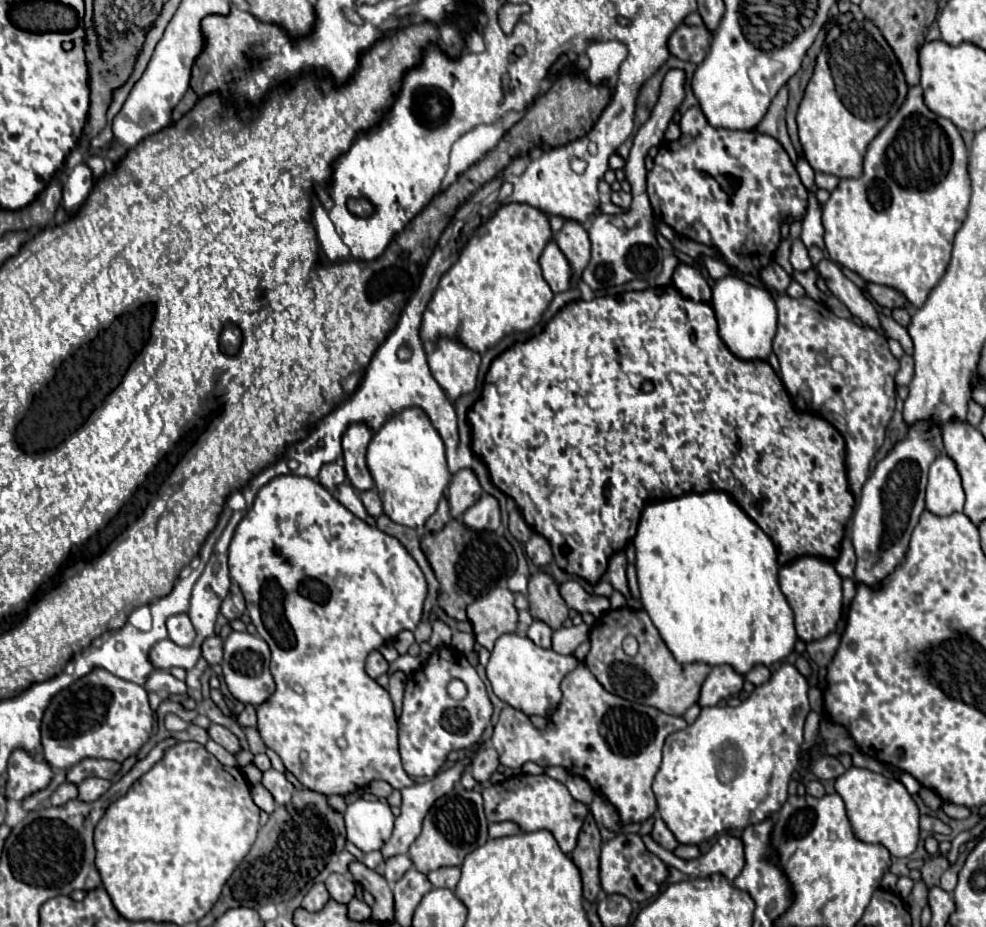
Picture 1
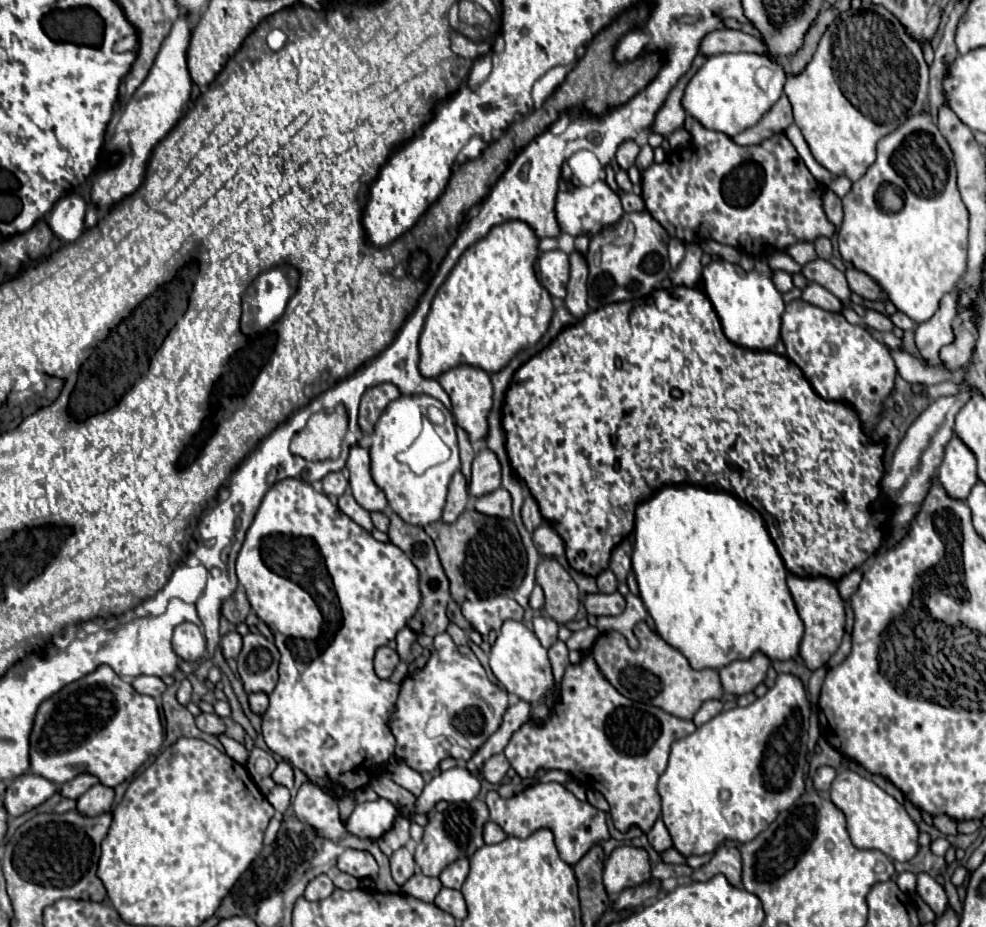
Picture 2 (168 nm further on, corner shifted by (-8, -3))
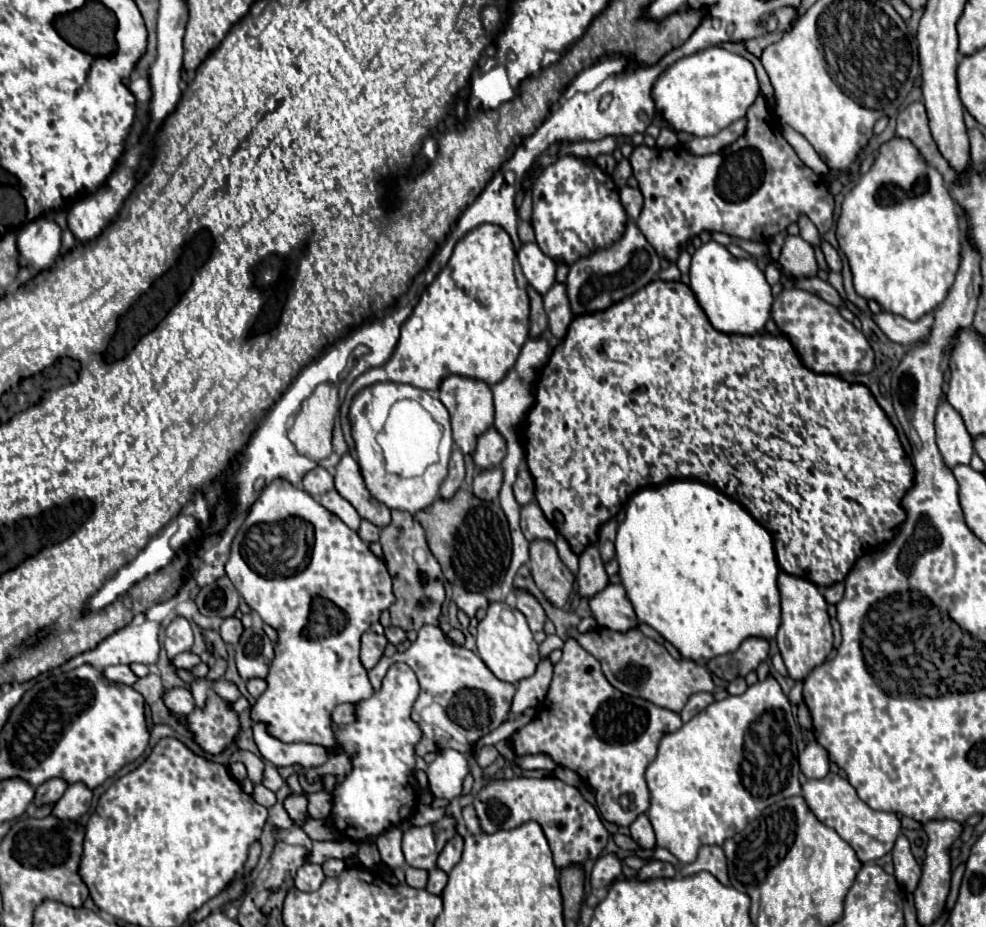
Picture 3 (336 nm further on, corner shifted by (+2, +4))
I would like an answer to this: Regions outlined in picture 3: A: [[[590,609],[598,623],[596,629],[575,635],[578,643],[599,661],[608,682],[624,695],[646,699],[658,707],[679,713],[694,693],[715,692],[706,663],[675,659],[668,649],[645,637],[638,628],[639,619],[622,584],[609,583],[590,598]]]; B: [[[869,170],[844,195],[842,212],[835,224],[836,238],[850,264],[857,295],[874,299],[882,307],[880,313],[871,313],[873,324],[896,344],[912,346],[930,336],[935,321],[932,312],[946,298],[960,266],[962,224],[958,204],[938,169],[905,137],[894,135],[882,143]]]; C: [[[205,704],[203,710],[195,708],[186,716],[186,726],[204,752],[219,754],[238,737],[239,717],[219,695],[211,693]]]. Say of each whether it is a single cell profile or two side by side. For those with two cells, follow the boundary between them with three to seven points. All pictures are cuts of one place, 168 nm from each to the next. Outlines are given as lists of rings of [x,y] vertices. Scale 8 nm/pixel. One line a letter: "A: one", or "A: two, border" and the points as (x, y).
A: two, border (598, 626), (620, 631), (625, 631), (634, 626), (637, 627)
B: two, border (882, 310), (900, 314), (912, 320), (918, 319), (926, 313), (931, 313)
C: one

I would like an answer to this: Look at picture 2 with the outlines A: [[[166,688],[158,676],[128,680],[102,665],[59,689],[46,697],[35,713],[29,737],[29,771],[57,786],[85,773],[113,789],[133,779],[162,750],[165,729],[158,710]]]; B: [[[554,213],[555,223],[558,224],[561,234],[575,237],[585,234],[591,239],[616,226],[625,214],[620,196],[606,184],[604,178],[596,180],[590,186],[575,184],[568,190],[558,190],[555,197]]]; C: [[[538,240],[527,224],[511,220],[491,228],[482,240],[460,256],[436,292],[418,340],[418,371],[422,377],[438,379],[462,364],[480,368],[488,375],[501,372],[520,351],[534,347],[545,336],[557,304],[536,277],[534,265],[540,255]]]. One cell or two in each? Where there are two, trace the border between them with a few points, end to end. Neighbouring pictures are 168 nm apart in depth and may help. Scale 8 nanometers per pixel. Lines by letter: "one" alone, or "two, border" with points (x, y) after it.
A: two, border (130, 680), (130, 684), (137, 691), (150, 695), (158, 703)
B: one
C: one

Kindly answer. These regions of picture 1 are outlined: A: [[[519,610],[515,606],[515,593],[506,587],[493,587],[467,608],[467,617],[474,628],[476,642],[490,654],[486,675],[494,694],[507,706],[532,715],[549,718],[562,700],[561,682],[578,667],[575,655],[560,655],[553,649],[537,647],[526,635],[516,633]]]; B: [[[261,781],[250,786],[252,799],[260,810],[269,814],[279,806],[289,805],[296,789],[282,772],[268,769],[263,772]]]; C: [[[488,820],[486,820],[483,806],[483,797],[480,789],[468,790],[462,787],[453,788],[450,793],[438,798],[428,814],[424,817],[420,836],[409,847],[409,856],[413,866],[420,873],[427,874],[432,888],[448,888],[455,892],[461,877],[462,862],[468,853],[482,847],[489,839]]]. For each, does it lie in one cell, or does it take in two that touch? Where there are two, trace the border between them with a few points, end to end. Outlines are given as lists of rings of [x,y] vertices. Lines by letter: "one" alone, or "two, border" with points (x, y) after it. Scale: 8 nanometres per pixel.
A: two, border (515, 633), (507, 632), (502, 634), (495, 641), (491, 652)
B: two, border (261, 782), (270, 794), (277, 806)
C: two, border (460, 867), (455, 865), (441, 866), (427, 874)

